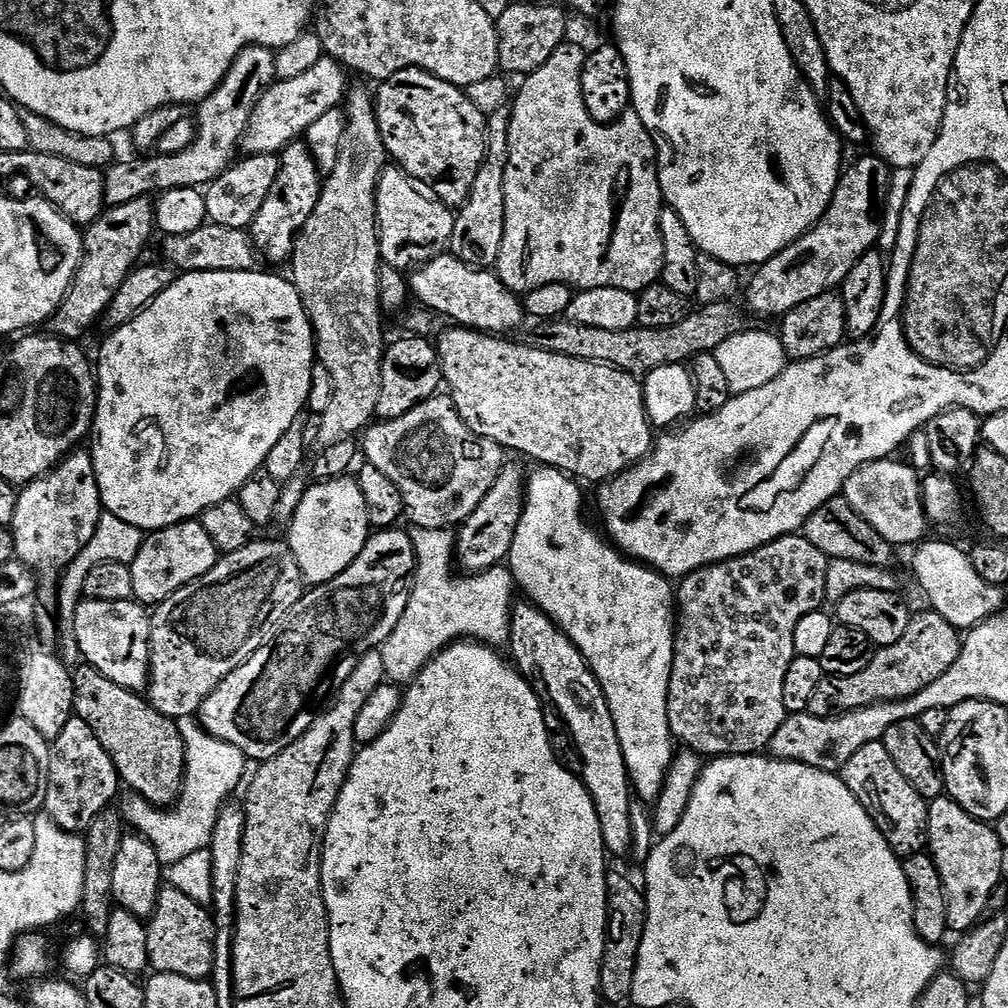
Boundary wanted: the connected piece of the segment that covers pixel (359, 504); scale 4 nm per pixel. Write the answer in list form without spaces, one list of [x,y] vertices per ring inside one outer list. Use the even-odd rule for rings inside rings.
[[[352,478],[313,483],[305,490],[302,502],[298,502],[298,510],[287,528],[288,549],[294,554],[305,581],[312,586],[330,582],[358,558],[370,535],[366,498],[362,498],[359,483]]]

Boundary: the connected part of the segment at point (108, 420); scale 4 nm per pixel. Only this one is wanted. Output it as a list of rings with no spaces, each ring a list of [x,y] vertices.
[[[253,270],[250,272],[185,272],[177,275],[175,282],[166,290],[162,290],[162,294],[158,294],[158,298],[154,298],[154,302],[150,302],[150,306],[143,308],[133,320],[126,322],[121,328],[109,331],[109,336],[105,338],[104,345],[100,348],[100,364],[98,360],[98,395],[96,397],[96,419],[94,421],[96,445],[91,445],[90,448],[92,461],[94,462],[94,474],[98,478],[100,503],[104,512],[109,512],[118,518],[122,518],[122,522],[130,522],[130,526],[139,528],[140,531],[145,534],[159,532],[161,528],[169,528],[175,524],[183,524],[185,520],[196,520],[197,518],[203,517],[204,512],[210,506],[218,506],[218,502],[233,499],[233,497],[239,493],[242,485],[247,482],[255,472],[259,472],[263,469],[270,450],[274,450],[274,446],[278,443],[278,438],[282,438],[282,434],[286,434],[286,430],[290,430],[290,426],[294,426],[294,422],[301,419],[302,413],[308,407],[312,369],[317,363],[316,334],[312,330],[312,323],[308,317],[308,311],[304,309],[302,298],[298,294],[296,285],[292,283],[291,279],[284,277],[283,280],[280,276],[271,276],[268,272],[260,271],[261,270]]]

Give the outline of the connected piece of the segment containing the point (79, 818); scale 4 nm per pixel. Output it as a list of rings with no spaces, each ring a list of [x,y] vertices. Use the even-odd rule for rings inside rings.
[[[73,714],[66,722],[62,734],[50,744],[50,778],[46,786],[46,802],[43,811],[64,832],[84,834],[102,810],[113,803],[116,791],[122,788],[110,754],[94,738],[94,730]]]

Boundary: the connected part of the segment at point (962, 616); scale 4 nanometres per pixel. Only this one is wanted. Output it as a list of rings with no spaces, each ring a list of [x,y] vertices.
[[[931,540],[921,543],[915,549],[916,557],[912,560],[916,580],[932,603],[929,604],[931,611],[946,618],[946,622],[953,624],[957,630],[971,630],[1005,607],[1005,589],[984,581],[971,564],[971,558],[965,549],[955,548],[944,540]]]

